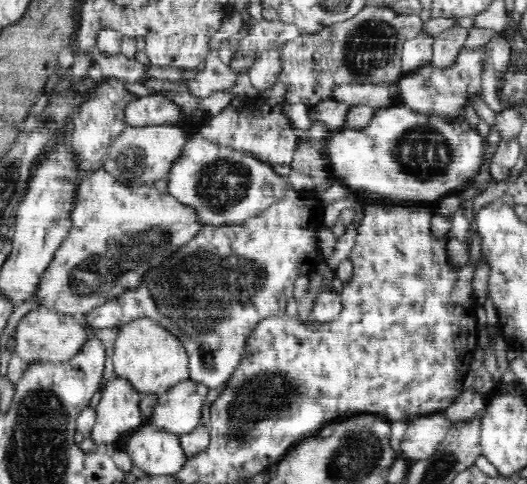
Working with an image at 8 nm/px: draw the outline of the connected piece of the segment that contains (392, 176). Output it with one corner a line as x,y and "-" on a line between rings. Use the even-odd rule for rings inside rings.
393,106
376,110
370,122
358,127
358,130
340,128
334,132
326,144
326,158
330,160
337,183
346,184
348,188
352,186
362,188
362,192
376,192
387,200
428,204
448,196
452,190
462,190
473,184
473,177
478,176
486,150
487,141
467,119
444,121
438,116
422,115
404,106

